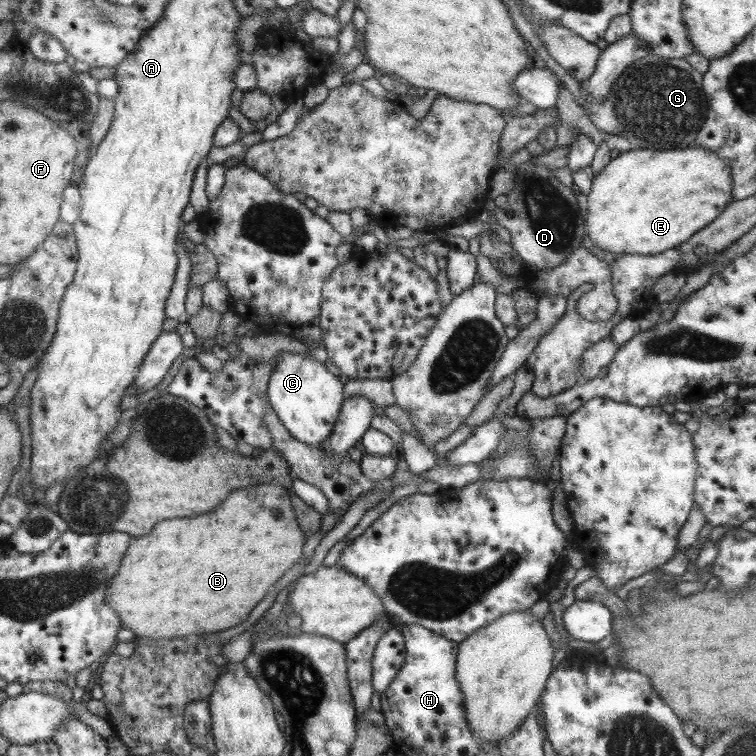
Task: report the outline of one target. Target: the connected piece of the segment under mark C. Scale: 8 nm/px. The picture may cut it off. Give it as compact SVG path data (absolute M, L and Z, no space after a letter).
M283 351L270 372L266 400L295 440L320 448L338 419L343 394L341 382L329 374L321 362L315 362L309 355Z

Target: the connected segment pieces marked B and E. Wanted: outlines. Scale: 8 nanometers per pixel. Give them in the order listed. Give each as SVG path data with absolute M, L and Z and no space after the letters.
M262 482L236 490L239 492L231 492L215 512L185 520L165 520L163 524L155 524L155 532L131 538L131 548L127 548L119 572L106 588L106 600L111 600L111 608L119 612L125 628L137 636L155 634L153 638L231 628L247 618L249 610L265 596L269 586L301 557L305 535L299 529L289 490Z
M691 146L689 148L675 148L671 150L652 151L649 149L629 149L628 151L619 153L615 158L610 161L600 170L594 174L591 181L589 192L586 194L587 208L586 215L586 237L589 238L593 247L601 251L607 251L611 254L639 254L640 256L652 256L661 252L675 249L678 244L686 241L691 235L694 235L700 228L706 227L711 220L717 218L721 214L727 205L726 200L730 200L731 192L731 179L730 168L728 164L721 160L715 153L709 152L704 148L695 148Z

